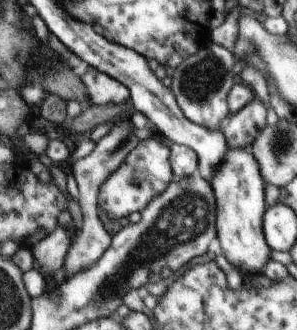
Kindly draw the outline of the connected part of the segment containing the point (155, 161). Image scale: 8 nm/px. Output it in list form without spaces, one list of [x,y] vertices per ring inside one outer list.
[[[158,135],[151,136],[149,141],[141,140],[141,143],[127,155],[123,163],[106,179],[106,186],[99,189],[98,207],[105,210],[110,217],[121,219],[121,217],[128,217],[133,212],[141,213],[157,195],[161,195],[165,190],[165,186],[171,183],[173,179],[170,154],[165,148],[165,146],[168,146],[166,143]]]

